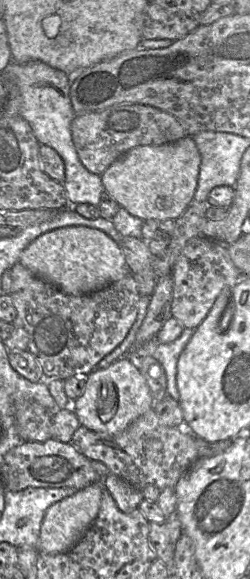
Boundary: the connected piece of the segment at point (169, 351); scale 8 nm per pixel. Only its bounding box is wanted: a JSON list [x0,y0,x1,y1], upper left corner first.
[152,328,194,402]

